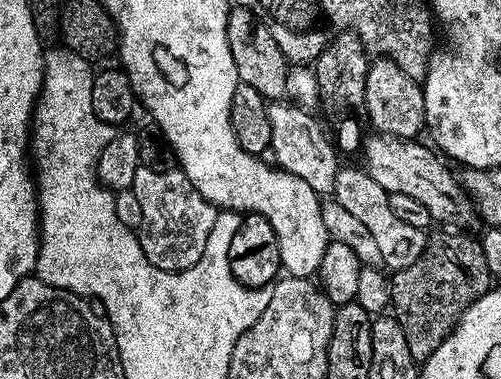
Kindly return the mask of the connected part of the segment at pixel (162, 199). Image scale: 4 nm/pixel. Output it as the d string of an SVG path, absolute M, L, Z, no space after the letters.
M141 165L135 171L131 189L142 207L143 221L137 232L147 261L165 272L186 271L197 264L206 251L206 242L213 232L218 208L204 199L188 181L187 175L177 167L157 171Z

